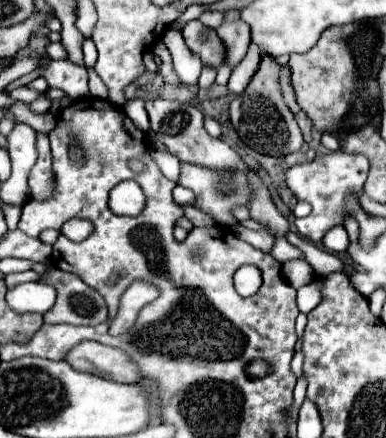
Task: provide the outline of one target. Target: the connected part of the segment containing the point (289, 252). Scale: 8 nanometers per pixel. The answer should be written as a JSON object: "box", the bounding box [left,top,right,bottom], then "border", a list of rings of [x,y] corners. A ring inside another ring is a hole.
{"box":[272,239,304,261],"border":[[[278,239],[276,241],[276,247],[272,247],[272,257],[274,259],[278,259],[278,261],[290,261],[290,259],[304,259],[304,253],[298,249],[298,247],[294,247],[294,245],[290,245],[286,239]]]}

